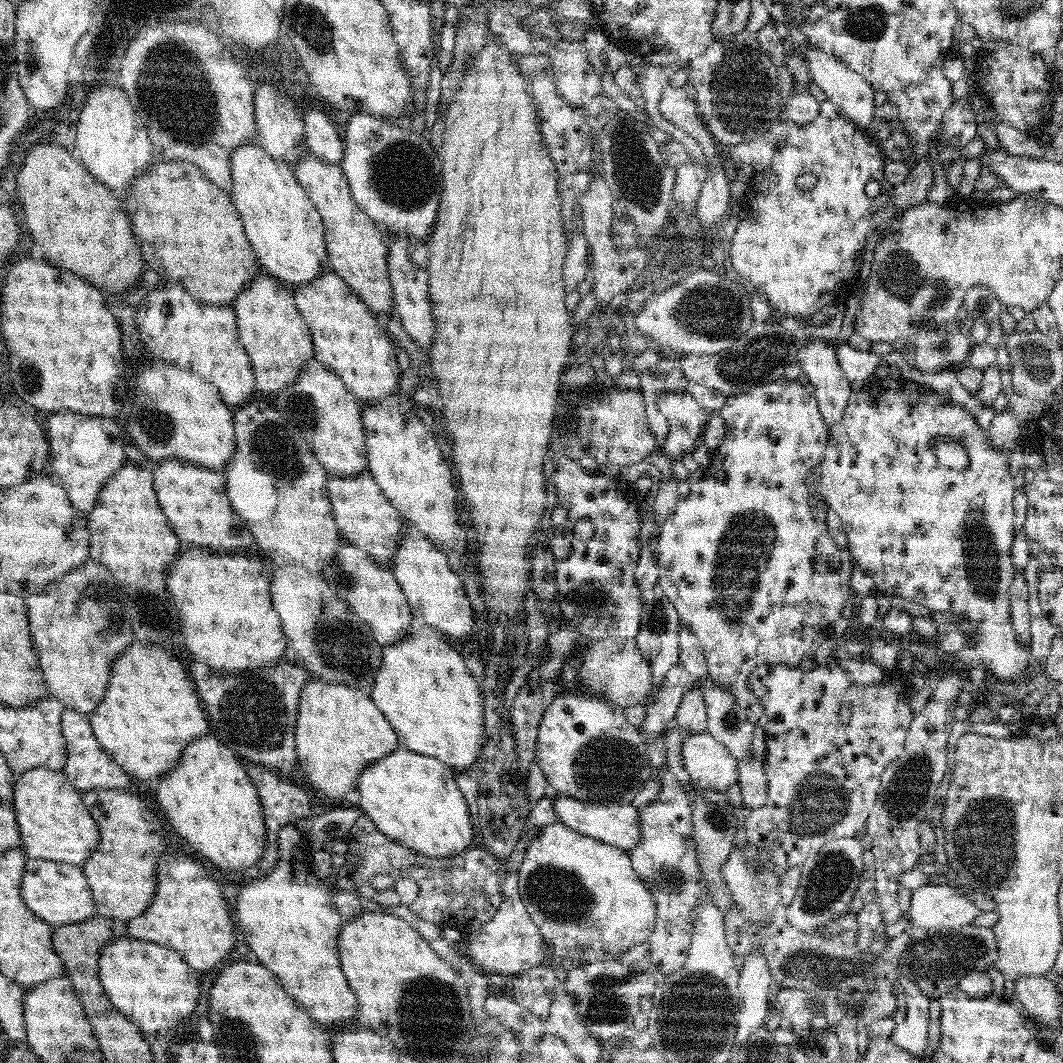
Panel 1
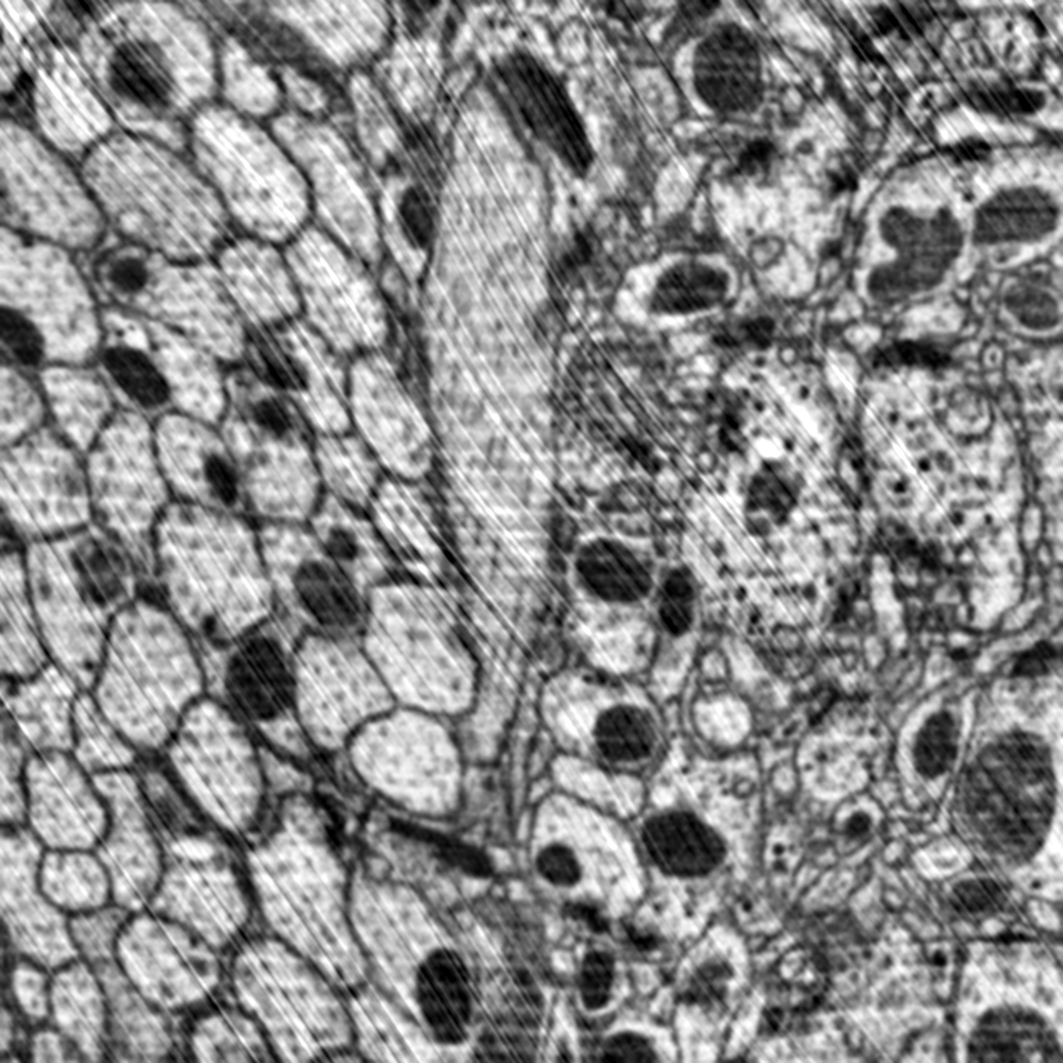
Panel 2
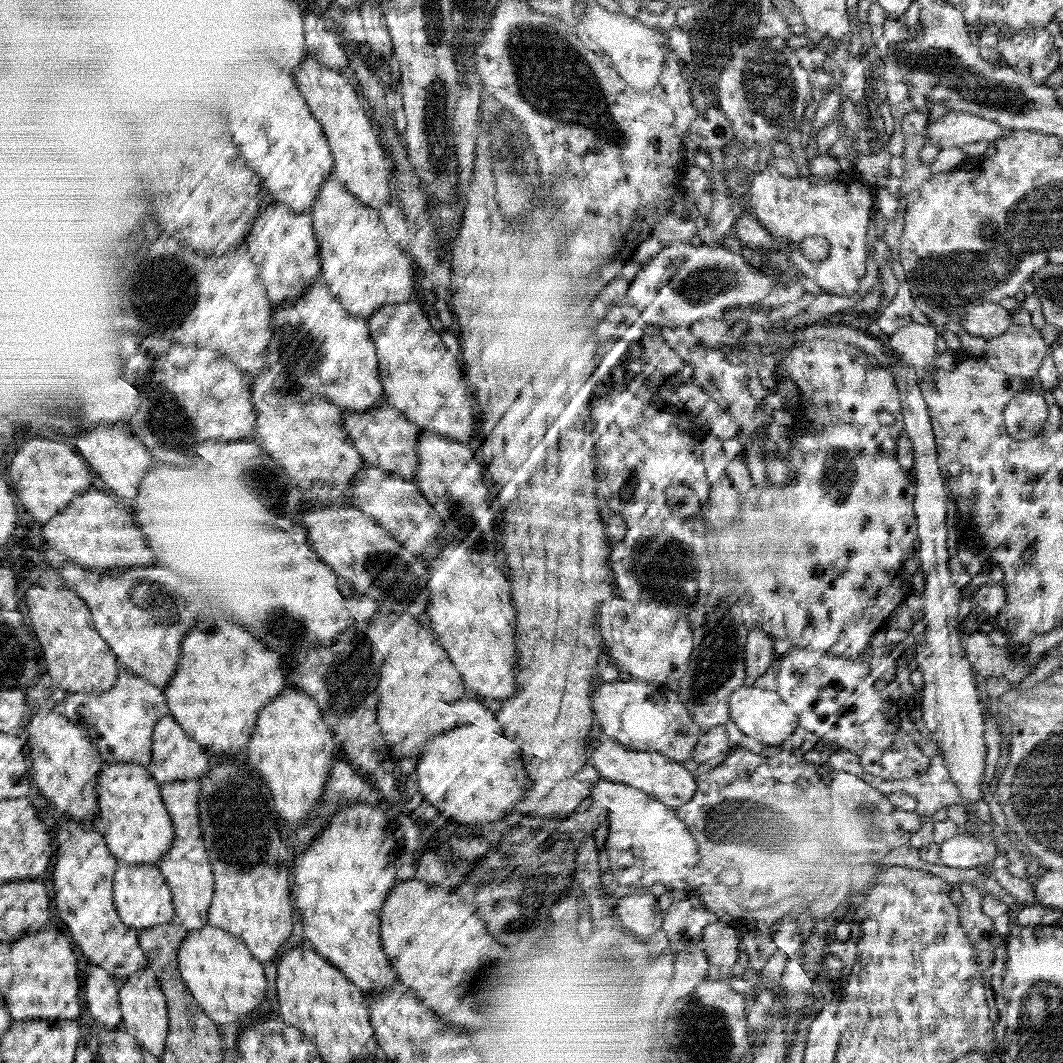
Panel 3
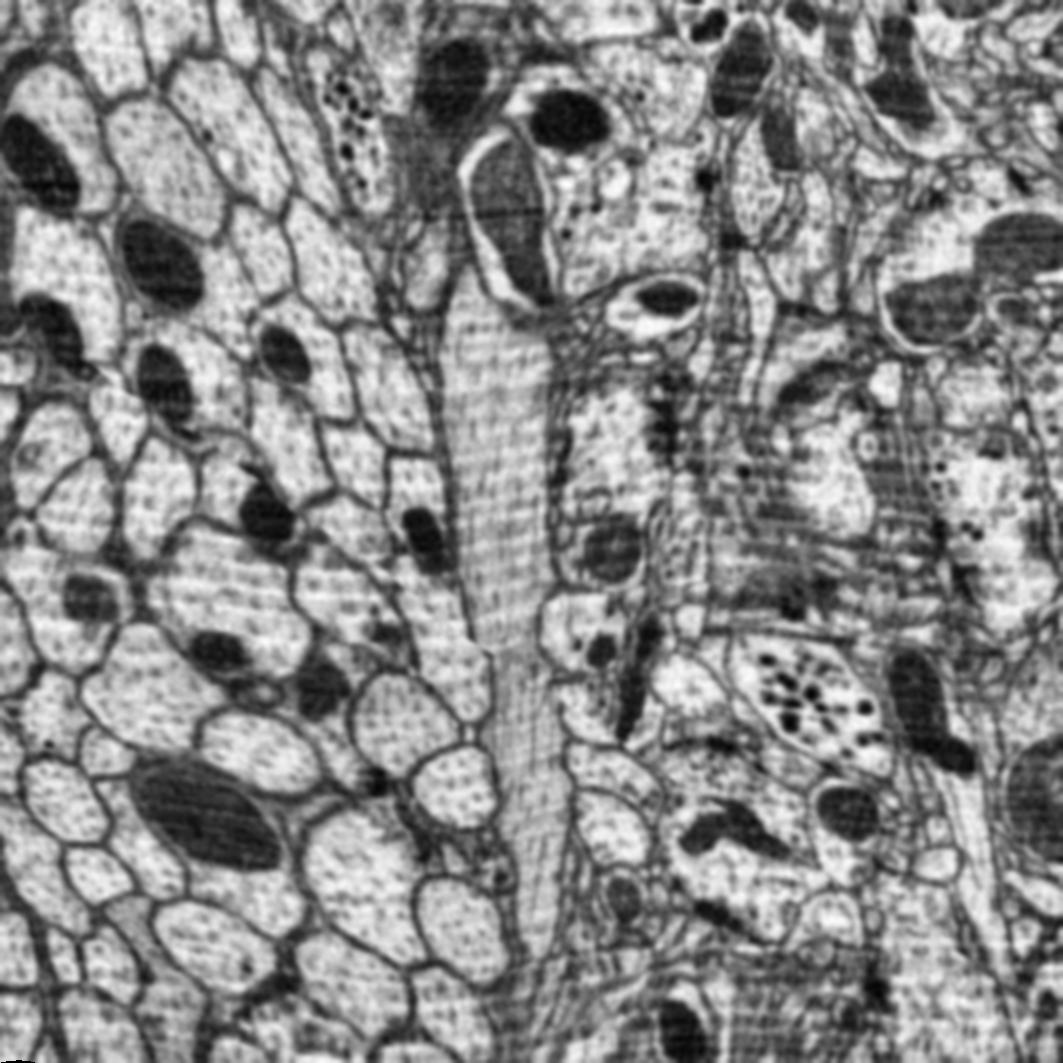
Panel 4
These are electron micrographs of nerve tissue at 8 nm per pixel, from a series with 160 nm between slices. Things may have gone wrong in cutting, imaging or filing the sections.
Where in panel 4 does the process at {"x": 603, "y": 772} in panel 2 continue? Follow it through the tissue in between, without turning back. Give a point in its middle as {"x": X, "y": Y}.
{"x": 614, "y": 770}

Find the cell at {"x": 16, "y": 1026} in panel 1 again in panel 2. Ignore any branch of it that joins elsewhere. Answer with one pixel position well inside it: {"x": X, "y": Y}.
{"x": 30, "y": 987}

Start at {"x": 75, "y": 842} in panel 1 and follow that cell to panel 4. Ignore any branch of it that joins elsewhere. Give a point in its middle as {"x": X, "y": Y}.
{"x": 62, "y": 800}

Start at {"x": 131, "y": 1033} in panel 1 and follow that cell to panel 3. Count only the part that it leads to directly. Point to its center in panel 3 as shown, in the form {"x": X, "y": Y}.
{"x": 195, "y": 1048}

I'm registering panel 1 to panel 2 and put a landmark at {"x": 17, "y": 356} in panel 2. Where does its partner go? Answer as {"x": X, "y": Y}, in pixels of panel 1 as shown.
{"x": 19, "y": 394}

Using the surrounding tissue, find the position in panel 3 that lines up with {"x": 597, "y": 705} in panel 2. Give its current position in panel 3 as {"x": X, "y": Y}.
{"x": 657, "y": 705}

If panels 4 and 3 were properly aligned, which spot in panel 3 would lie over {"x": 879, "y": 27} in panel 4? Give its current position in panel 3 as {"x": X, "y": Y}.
{"x": 911, "y": 1}

